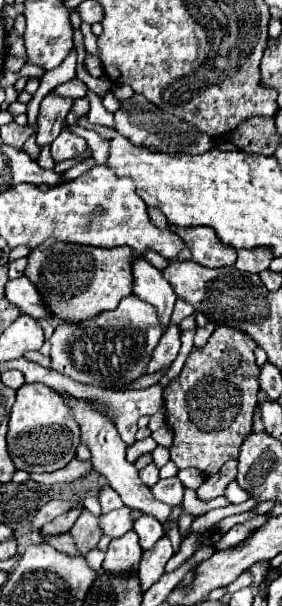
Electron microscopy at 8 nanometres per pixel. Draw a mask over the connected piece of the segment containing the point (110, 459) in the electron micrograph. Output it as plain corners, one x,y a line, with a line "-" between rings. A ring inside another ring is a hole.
63,394
65,398
65,404
69,404
71,408
71,414
75,414
75,420
79,422
81,426
81,438
89,444
89,450
91,450
91,462
93,462
93,468
95,472
103,474
107,478
107,482
111,484
111,488
121,496
123,504
133,508
133,510
139,510
139,512
145,512
149,516
155,516
165,530
169,530
169,518
171,518
171,508
159,500
153,498
151,490
141,482
139,478
139,472
133,464
129,464
125,460
125,450
127,446
123,444
123,440
119,440
119,432
117,428
101,414
97,414
97,410
91,408
91,404
87,400
75,400
75,398
69,398
67,394

